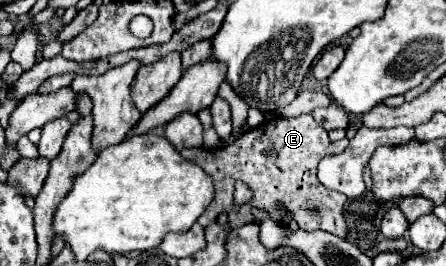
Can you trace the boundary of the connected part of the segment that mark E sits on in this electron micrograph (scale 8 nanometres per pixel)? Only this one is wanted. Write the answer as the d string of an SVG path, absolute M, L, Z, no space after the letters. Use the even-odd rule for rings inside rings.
M300 115L296 119L270 119L258 125L256 129L246 131L230 145L220 145L216 149L184 149L180 155L184 159L200 165L206 175L212 175L214 183L214 199L208 209L200 215L198 223L208 227L220 211L228 211L228 221L234 227L250 223L250 207L258 207L268 211L274 219L278 217L276 203L284 203L300 229L324 229L338 237L346 237L346 223L344 223L344 203L346 195L338 191L326 189L318 181L318 163L328 155L338 155L348 147L348 139L330 141L328 133L314 121L312 115ZM242 181L252 191L252 199L244 205L234 205L234 185Z

